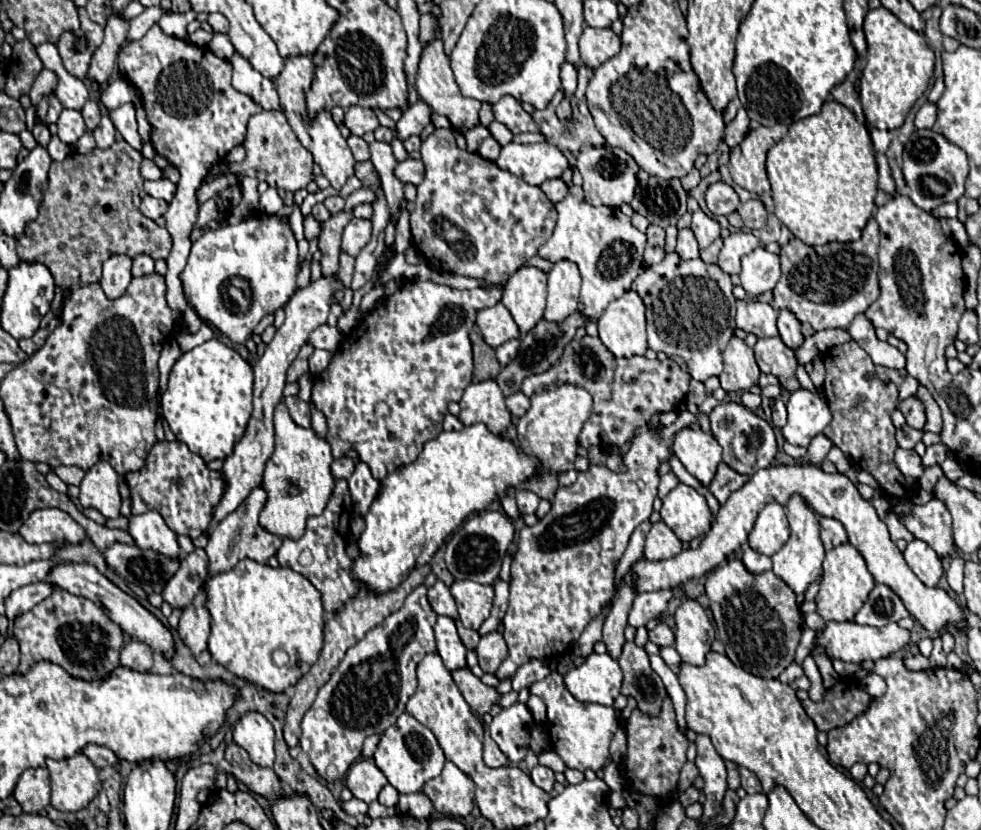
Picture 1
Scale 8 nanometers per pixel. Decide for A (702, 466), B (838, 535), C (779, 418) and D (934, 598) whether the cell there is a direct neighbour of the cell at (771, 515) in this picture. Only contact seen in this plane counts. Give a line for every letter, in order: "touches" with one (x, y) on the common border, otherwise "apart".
A: apart
B: apart
C: apart
D: touches (759, 513)

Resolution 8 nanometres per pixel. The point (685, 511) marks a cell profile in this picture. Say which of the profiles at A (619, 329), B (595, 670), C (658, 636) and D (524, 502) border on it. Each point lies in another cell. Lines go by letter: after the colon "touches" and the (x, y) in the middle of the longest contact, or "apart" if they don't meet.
A: apart
B: apart
C: apart
D: apart

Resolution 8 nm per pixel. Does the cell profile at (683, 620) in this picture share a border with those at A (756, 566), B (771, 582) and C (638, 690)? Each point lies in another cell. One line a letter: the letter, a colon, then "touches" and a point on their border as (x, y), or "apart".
A: apart
B: touches (713, 624)
C: apart

